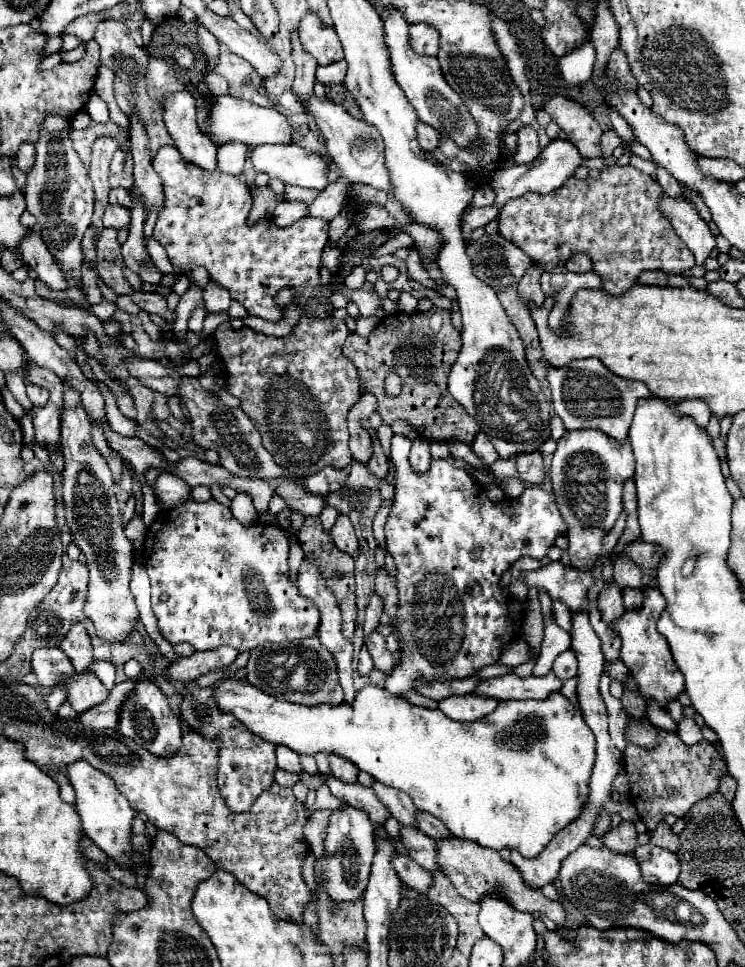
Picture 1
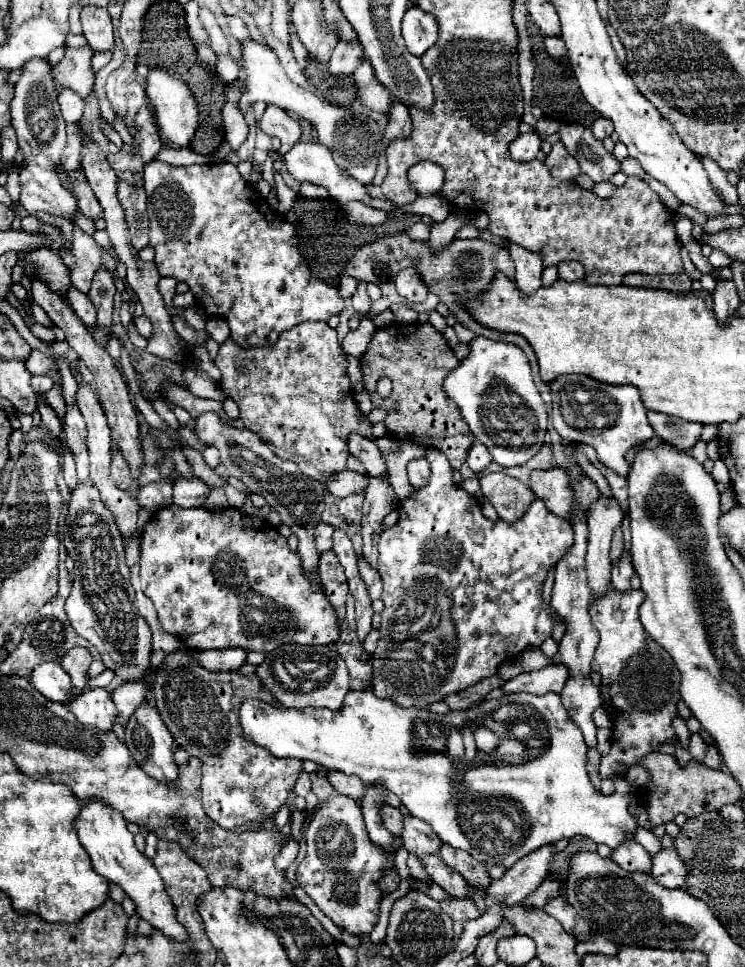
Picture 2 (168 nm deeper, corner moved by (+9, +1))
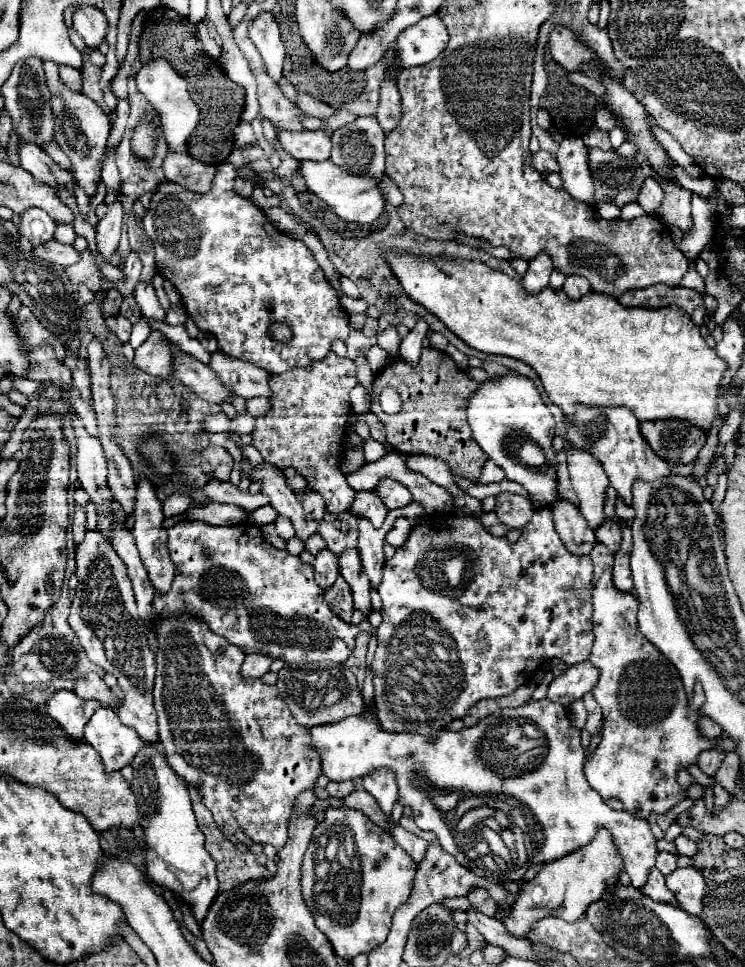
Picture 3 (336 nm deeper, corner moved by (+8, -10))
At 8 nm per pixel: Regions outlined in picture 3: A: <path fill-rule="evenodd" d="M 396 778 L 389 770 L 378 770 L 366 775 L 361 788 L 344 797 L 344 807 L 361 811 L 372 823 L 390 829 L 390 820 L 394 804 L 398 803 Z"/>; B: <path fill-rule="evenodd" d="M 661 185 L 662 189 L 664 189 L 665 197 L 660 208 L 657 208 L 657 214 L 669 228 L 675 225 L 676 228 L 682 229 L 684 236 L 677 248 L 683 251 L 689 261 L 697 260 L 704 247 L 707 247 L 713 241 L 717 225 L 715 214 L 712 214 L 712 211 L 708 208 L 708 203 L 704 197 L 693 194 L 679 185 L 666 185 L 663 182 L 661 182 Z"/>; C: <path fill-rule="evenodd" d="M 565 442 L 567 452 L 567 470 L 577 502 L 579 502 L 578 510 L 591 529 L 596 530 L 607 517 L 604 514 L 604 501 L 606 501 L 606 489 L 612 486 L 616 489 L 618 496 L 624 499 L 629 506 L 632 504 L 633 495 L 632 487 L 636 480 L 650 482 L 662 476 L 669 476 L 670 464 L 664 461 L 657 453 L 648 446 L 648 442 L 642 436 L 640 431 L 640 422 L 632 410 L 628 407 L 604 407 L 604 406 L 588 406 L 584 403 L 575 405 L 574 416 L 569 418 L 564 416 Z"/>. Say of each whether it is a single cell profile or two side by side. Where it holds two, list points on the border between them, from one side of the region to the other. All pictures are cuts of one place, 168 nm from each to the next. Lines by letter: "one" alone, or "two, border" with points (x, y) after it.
A: two, border (361, 788), (377, 802), (388, 822)
B: two, border (693, 194), (690, 200), (692, 229), (684, 234)
C: two, border (568, 448), (573, 447), (590, 453), (602, 465), (610, 485)

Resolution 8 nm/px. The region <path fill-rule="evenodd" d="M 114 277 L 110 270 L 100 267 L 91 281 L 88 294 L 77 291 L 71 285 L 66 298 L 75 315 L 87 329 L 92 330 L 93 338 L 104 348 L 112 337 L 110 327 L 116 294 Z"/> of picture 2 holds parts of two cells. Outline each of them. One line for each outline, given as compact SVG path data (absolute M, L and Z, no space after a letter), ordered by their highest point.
M100 267L91 281L91 287L87 294L92 300L97 318L97 325L92 330L93 338L104 348L112 337L110 335L110 327L114 310L113 297L116 294L114 277L110 270Z
M73 285L69 287L67 291L66 302L71 305L75 315L79 317L82 324L89 330L94 330L97 325L96 311L93 307L92 300L83 294L83 292L77 291Z

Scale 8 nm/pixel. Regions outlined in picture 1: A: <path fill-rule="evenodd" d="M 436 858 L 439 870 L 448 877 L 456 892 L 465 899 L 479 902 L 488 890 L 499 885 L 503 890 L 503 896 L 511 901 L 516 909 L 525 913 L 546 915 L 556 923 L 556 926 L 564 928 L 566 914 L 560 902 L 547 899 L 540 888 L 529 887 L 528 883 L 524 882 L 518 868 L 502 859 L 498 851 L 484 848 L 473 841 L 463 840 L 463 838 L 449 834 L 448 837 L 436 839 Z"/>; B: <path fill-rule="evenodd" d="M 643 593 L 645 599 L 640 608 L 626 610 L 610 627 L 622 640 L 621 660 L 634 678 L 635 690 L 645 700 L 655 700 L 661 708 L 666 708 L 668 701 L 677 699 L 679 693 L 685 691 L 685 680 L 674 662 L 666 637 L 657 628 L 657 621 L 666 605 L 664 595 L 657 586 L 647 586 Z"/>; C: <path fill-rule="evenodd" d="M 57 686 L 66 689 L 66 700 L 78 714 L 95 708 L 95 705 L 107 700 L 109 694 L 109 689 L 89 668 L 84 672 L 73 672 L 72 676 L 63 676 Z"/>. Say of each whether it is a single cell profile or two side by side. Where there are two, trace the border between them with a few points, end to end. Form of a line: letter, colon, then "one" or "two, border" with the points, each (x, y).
A: one
B: one
C: one

